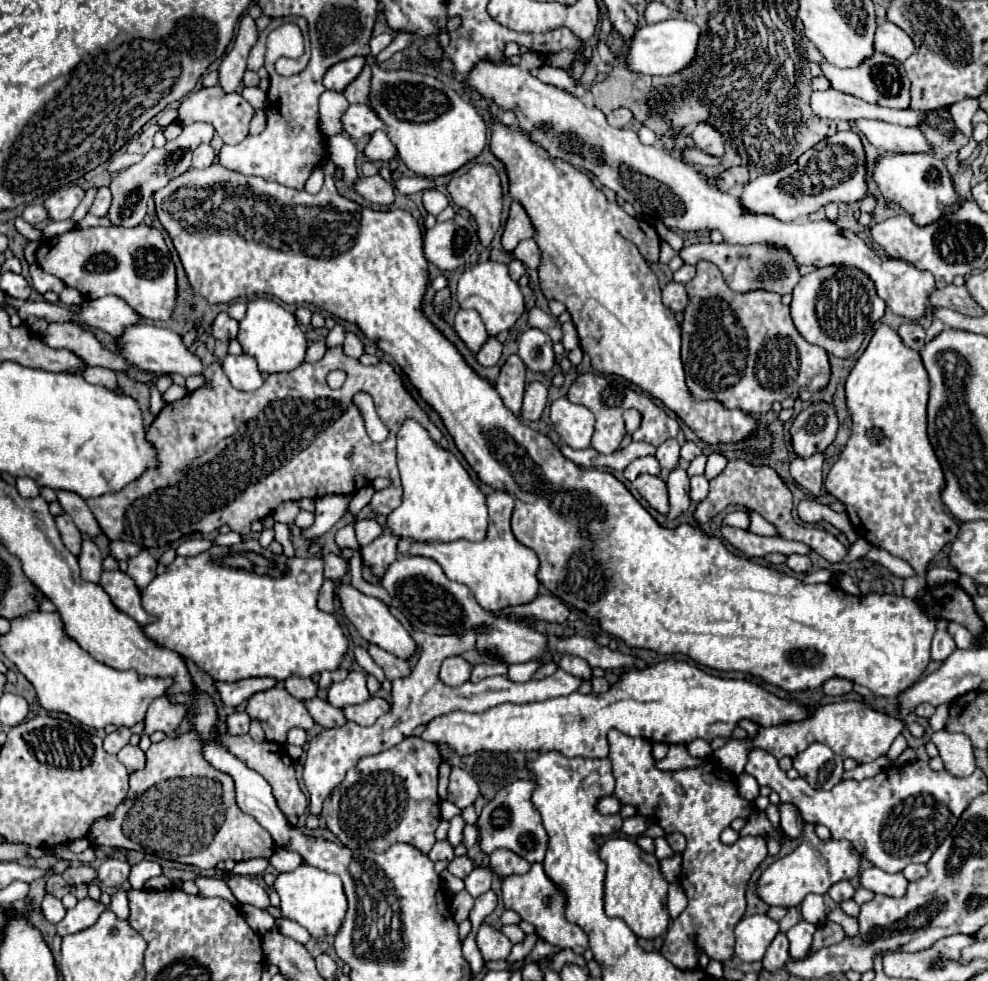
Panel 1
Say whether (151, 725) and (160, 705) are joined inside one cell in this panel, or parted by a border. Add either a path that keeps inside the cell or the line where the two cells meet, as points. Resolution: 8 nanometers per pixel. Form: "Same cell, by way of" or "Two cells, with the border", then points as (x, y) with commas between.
Same cell, by way of (155, 715)

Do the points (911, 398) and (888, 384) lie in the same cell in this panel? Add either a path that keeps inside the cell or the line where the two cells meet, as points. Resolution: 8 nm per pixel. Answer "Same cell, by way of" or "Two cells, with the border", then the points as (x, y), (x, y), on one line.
Same cell, by way of (901, 389)

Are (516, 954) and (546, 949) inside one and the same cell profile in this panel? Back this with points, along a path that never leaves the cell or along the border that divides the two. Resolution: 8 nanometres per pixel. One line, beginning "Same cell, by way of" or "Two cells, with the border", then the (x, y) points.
Two cells, with the border (524, 959), (526, 956), (528, 956), (528, 954), (530, 954), (530, 952), (532, 952), (533, 948), (536, 946), (536, 942), (539, 937)

